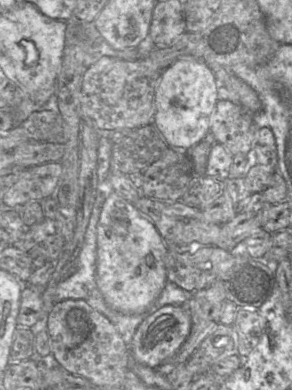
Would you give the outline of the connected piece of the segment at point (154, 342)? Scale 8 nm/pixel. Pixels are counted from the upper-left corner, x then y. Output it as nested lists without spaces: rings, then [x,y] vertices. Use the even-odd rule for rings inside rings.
[[[165,305],[149,310],[136,328],[128,352],[138,363],[156,369],[171,359],[183,346],[191,331],[191,317],[184,306]]]

